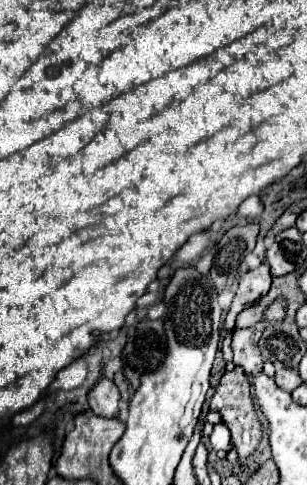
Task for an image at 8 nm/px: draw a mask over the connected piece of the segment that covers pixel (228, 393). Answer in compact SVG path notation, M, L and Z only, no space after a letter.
M235 368L235 370L223 374L223 378L217 386L217 392L211 400L211 410L221 412L223 422L231 430L231 442L237 448L241 466L245 466L247 458L251 456L251 452L257 448L257 444L261 440L261 422L259 422L259 412L255 408L255 398L253 398L253 392L251 392L251 384L249 384L249 380L247 380L247 376L241 368Z

